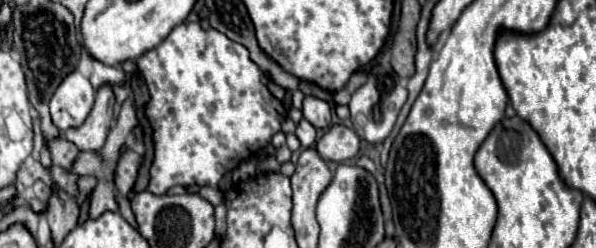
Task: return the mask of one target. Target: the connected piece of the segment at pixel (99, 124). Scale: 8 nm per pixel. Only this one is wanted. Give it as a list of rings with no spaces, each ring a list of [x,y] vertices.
[[[108,85],[100,87],[96,93],[96,103],[88,119],[78,129],[64,131],[64,139],[74,143],[78,151],[100,151],[108,131],[112,127],[112,109],[114,109],[114,93]]]

